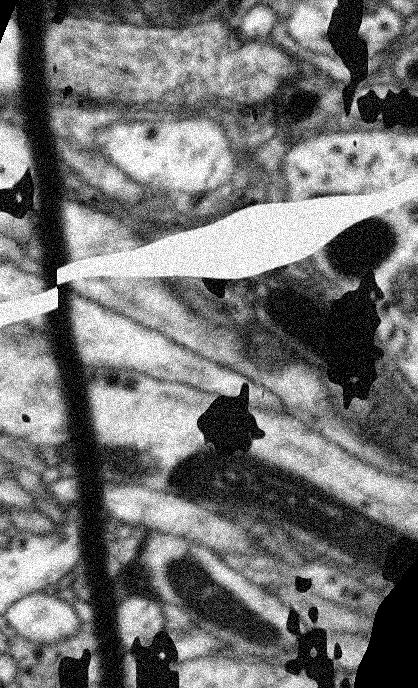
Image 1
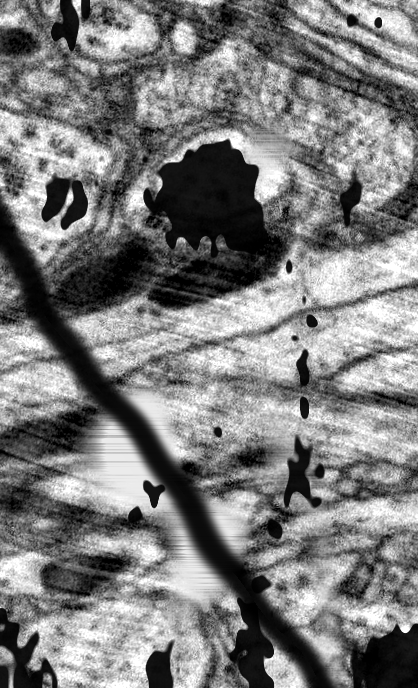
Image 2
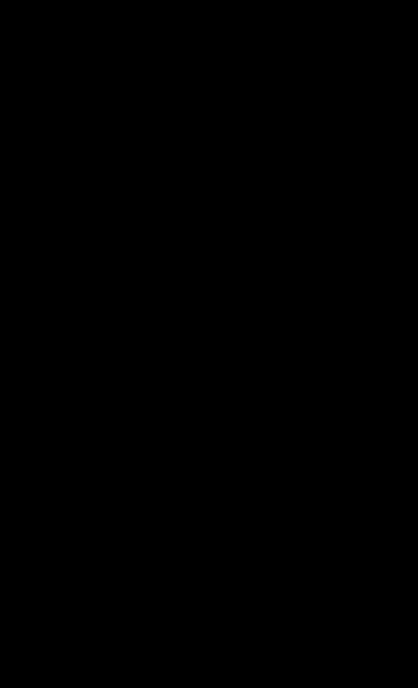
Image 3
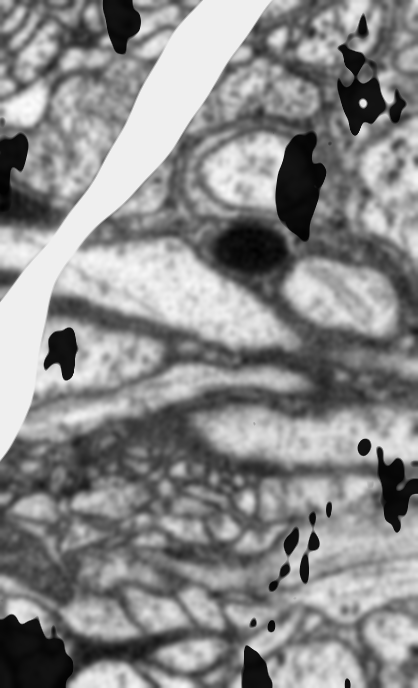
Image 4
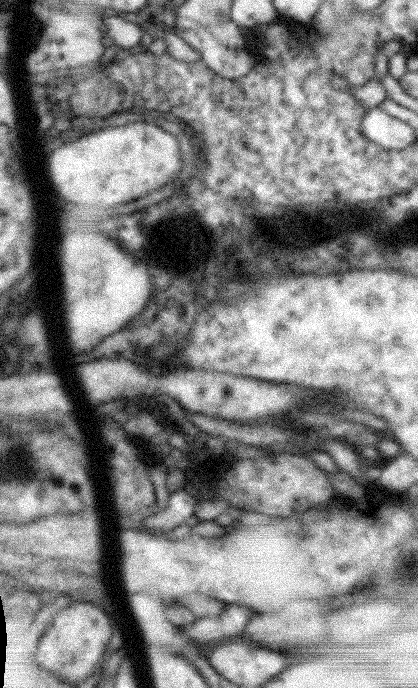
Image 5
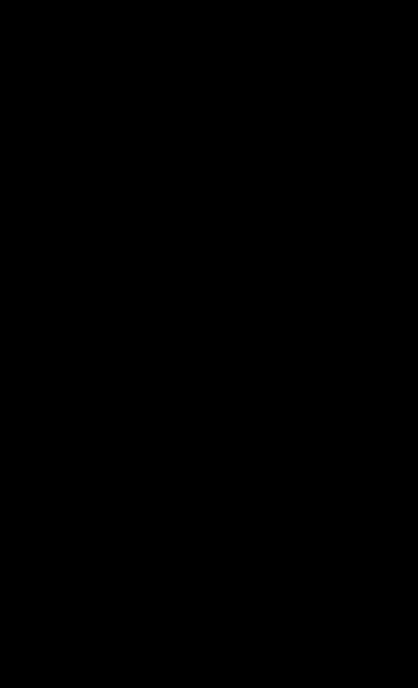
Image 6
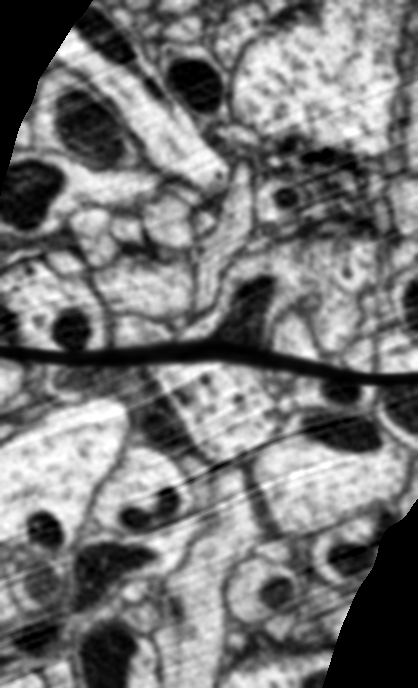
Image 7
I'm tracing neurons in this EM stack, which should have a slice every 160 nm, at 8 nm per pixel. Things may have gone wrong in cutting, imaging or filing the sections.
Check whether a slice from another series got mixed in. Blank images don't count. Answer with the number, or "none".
7

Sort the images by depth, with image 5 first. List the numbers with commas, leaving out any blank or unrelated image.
5, 4, 2, 1

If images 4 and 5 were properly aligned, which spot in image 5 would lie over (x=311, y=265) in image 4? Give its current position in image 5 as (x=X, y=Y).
(x=76, y=263)

